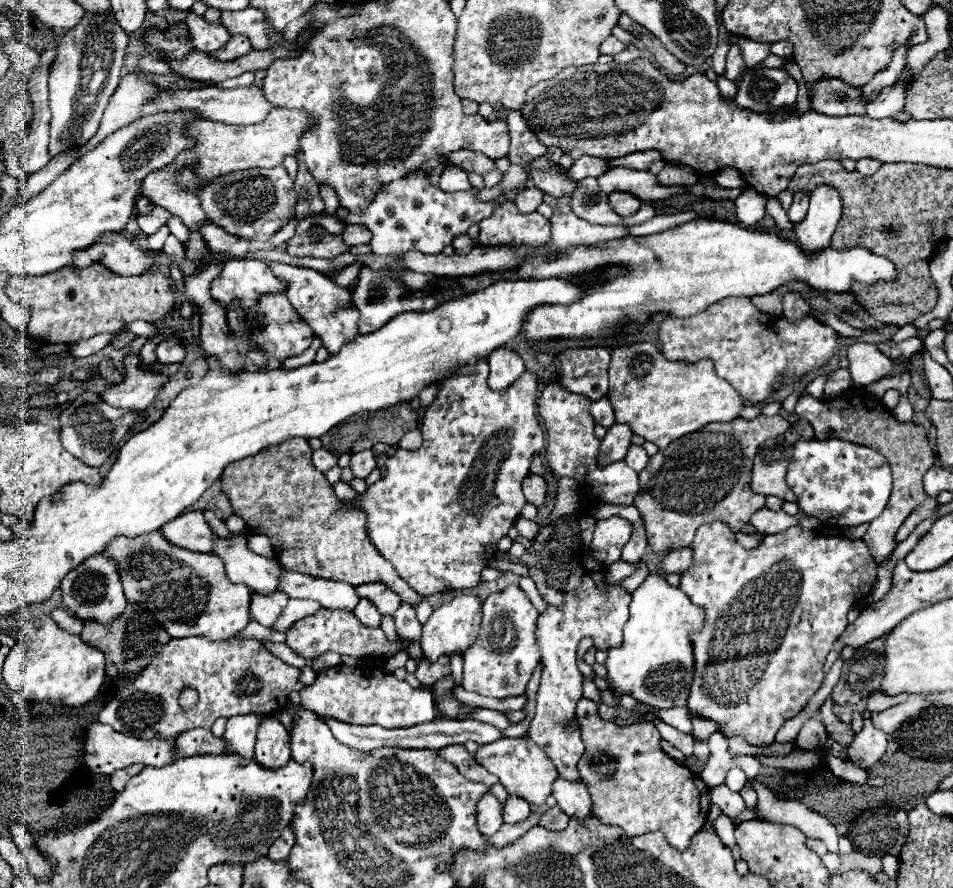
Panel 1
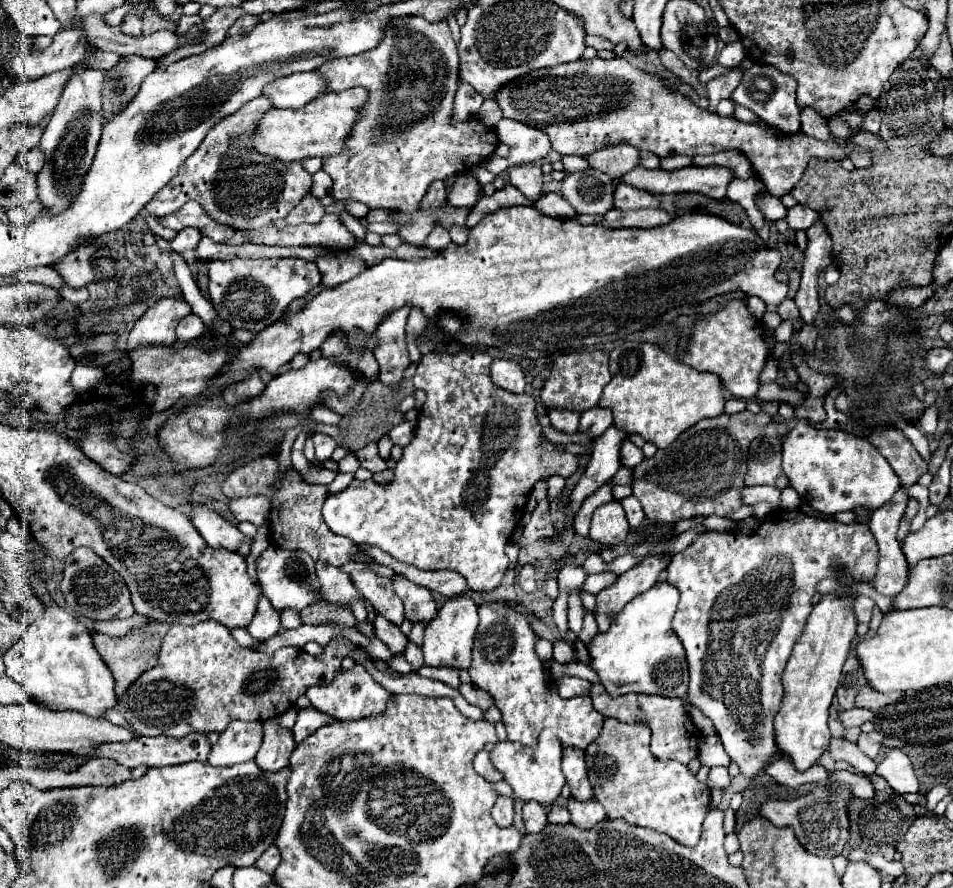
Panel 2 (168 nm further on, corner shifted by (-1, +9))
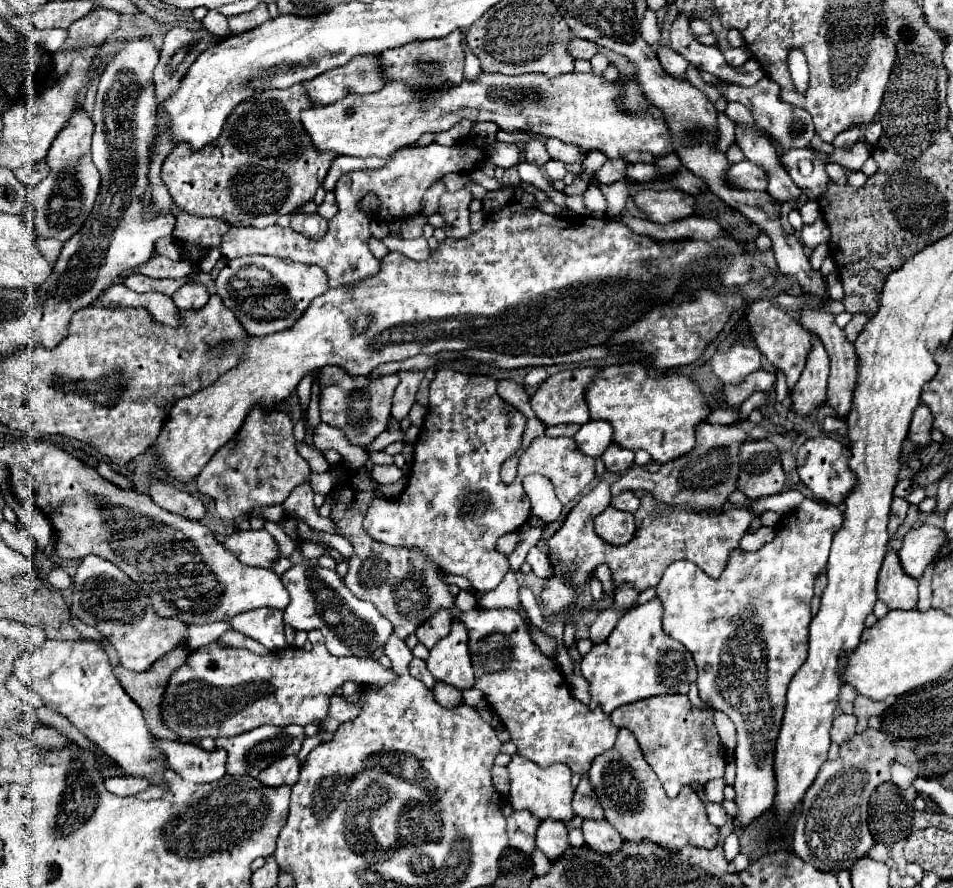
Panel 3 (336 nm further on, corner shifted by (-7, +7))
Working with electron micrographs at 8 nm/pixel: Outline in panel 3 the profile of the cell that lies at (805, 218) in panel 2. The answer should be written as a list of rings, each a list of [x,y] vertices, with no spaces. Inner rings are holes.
[[[816,219],[812,225],[804,225],[800,231],[800,241],[810,249],[814,249],[820,243],[828,243],[828,239],[830,239],[830,231],[824,219]]]

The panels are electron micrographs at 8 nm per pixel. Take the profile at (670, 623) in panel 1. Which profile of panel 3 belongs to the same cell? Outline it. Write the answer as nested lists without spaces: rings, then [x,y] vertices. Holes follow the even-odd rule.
[[[658,597],[626,611],[606,641],[594,643],[582,657],[580,671],[590,681],[590,707],[602,705],[604,713],[654,695],[686,695],[690,683],[696,681],[696,665],[688,649],[662,631],[662,603]]]

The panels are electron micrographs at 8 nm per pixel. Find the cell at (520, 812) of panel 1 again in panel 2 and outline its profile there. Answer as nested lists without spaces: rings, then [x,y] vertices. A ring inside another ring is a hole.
[[[526,803],[522,815],[528,833],[542,833],[548,825],[548,811],[540,803]]]

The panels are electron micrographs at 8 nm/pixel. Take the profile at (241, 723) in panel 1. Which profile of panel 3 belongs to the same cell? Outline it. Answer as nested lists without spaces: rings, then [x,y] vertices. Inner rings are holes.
[[[154,737],[154,747],[162,749],[168,757],[170,769],[194,783],[212,783],[226,775],[226,753],[222,749],[206,751],[196,743],[162,741]]]

